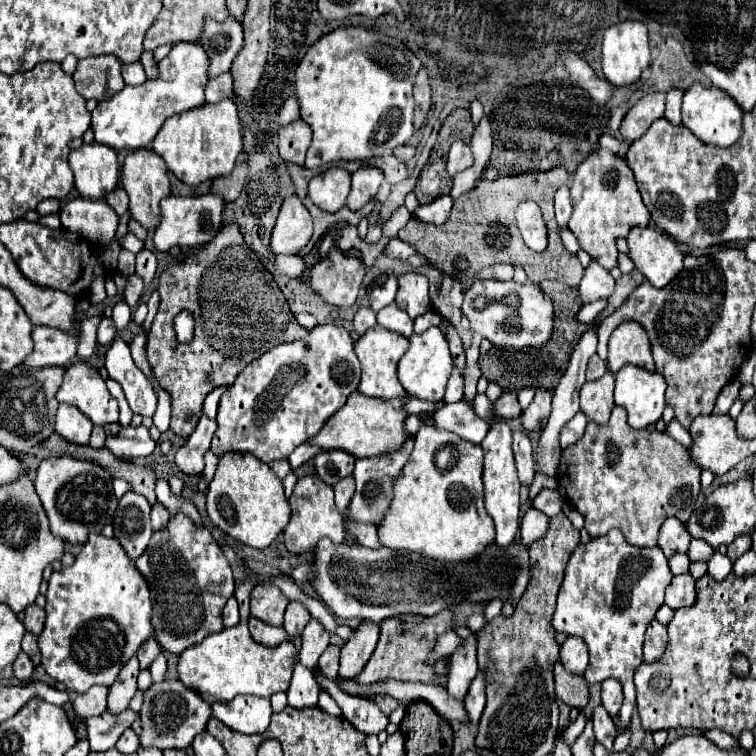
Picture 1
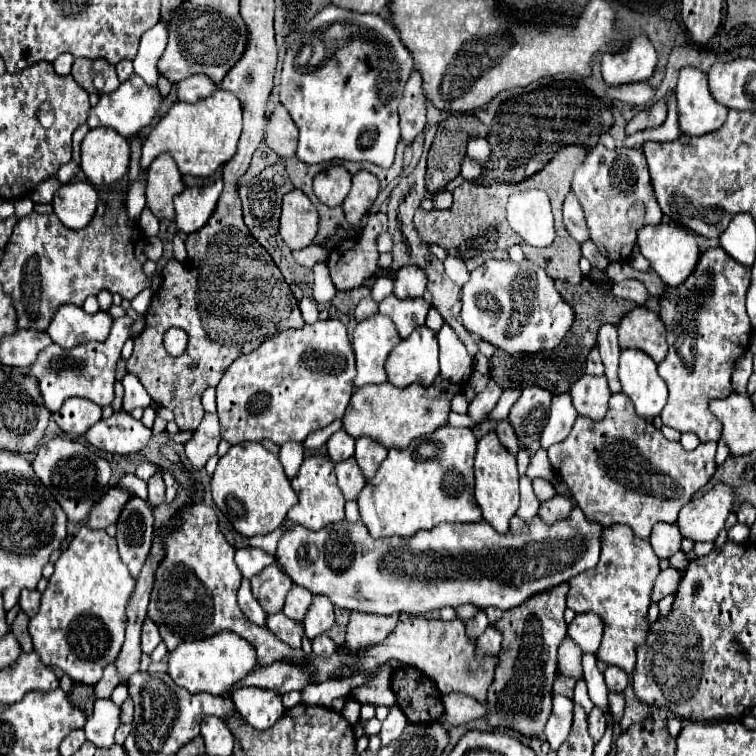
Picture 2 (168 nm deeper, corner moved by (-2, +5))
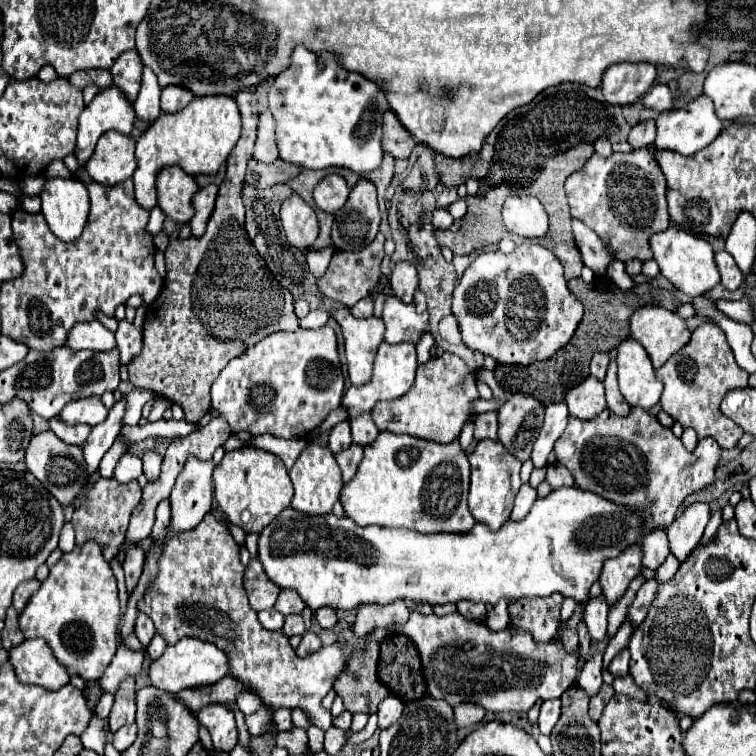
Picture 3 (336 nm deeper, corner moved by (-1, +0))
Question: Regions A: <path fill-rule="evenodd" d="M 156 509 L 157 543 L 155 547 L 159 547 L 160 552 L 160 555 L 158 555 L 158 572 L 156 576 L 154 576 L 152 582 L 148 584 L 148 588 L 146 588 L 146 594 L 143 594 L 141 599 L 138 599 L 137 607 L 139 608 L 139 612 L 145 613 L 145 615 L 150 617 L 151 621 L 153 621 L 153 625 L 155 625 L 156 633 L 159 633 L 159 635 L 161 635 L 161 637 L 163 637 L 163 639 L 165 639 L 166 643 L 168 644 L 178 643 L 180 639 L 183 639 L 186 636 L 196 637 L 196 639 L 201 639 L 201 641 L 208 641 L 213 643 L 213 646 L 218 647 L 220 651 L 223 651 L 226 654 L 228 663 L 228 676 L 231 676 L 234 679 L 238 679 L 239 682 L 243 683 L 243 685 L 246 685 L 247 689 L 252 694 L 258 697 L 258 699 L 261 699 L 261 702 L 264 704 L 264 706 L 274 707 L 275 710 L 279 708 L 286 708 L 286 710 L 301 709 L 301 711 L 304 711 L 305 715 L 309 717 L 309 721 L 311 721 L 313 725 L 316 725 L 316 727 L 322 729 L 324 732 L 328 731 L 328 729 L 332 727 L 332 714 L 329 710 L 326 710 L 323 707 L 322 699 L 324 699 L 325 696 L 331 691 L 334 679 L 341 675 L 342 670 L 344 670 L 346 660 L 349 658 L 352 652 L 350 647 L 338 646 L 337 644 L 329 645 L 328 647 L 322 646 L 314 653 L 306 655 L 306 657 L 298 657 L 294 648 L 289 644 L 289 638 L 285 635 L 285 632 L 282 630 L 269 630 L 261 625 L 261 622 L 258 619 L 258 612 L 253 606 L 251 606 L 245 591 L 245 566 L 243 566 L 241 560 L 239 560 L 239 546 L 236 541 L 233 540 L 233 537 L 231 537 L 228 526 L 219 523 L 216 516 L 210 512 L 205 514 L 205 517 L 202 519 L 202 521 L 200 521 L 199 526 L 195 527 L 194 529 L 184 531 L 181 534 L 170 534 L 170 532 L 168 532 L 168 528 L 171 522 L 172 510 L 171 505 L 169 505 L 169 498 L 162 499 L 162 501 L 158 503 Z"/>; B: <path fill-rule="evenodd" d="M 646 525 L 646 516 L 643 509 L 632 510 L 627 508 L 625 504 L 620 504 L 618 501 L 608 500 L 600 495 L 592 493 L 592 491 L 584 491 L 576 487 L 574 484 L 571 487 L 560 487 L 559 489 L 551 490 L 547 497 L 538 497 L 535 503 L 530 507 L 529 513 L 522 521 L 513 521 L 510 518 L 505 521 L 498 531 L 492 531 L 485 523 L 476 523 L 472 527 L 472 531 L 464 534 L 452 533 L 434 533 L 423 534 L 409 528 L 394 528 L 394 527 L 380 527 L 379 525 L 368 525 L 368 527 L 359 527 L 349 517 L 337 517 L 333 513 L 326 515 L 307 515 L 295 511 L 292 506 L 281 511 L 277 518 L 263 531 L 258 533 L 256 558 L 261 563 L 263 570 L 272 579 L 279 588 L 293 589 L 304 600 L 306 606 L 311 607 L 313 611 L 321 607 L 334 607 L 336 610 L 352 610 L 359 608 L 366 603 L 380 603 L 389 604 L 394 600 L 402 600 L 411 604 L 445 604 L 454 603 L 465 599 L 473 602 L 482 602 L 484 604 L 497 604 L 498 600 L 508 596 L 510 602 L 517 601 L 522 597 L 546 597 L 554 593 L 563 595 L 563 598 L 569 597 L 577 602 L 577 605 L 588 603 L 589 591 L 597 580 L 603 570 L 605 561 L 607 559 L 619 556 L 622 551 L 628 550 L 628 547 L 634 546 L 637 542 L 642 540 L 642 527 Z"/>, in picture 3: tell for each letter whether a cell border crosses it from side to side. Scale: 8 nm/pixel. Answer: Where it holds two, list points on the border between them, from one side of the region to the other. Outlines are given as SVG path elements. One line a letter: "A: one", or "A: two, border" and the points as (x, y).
A: one
B: one

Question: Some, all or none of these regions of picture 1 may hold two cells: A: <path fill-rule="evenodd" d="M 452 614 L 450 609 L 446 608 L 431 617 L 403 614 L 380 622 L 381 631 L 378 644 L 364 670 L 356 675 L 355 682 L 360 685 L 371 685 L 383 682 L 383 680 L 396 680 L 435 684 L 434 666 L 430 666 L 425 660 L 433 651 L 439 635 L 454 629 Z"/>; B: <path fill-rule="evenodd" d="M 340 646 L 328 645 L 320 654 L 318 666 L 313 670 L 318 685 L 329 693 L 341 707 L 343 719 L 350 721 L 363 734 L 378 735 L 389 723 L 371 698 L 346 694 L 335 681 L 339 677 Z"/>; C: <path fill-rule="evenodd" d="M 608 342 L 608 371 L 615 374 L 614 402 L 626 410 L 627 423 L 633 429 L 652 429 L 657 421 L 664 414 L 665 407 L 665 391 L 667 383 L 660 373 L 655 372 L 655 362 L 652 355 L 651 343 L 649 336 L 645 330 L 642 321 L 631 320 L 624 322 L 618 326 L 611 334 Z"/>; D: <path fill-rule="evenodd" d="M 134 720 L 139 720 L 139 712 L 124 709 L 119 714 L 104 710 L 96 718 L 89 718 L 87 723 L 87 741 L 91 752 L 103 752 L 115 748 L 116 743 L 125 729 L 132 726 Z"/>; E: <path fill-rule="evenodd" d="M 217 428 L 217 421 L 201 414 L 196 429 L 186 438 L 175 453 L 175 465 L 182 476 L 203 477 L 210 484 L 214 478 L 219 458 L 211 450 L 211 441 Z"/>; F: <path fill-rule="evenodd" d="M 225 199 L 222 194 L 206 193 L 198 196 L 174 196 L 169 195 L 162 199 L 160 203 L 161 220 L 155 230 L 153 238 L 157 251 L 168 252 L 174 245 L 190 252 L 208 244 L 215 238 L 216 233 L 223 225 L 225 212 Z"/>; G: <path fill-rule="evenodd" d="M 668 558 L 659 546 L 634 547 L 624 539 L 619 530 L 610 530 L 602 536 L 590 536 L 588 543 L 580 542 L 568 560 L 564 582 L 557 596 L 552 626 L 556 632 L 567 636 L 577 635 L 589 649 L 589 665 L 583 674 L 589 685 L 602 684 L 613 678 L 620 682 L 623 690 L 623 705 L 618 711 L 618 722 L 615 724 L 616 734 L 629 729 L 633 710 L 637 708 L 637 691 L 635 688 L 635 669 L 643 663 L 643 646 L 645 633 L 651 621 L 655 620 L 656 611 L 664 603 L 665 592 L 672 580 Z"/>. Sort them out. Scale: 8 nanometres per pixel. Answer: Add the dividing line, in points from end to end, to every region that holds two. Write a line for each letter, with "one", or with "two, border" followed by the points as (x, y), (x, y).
A: one
B: two, border (318, 665), (320, 671), (326, 677), (334, 680)
C: two, border (654, 372), (629, 363), (624, 364), (614, 373)
D: one
E: two, border (210, 450), (203, 457), (204, 468), (202, 476)
F: one
G: one

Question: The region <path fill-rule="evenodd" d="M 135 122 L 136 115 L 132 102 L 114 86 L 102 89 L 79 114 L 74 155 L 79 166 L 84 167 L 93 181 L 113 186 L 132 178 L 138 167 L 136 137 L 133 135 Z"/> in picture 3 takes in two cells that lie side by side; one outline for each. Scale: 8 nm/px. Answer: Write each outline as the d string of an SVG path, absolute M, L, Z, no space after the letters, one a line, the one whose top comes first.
M110 86L102 89L100 93L86 105L85 110L79 114L78 131L76 138L76 146L74 147L74 155L81 168L86 165L87 161L93 155L97 140L107 131L119 131L126 135L133 134L135 131L134 124L136 122L133 104L129 102L117 87Z
M107 131L97 140L93 155L84 165L91 179L113 186L132 178L138 167L136 137L119 131Z

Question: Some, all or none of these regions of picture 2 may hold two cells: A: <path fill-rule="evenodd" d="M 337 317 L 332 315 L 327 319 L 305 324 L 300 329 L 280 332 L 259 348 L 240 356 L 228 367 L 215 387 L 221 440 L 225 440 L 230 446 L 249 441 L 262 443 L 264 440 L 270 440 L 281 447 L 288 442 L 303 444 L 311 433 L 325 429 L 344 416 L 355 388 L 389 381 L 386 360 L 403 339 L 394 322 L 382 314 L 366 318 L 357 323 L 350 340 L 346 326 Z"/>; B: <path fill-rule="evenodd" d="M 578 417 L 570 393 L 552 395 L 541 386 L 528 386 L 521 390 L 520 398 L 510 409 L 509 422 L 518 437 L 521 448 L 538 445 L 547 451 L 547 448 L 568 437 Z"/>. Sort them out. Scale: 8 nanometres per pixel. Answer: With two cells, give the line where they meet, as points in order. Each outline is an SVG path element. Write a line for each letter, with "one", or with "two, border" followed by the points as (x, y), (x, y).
A: two, border (351, 340), (356, 367), (353, 377), (353, 385), (355, 387)
B: two, border (553, 395), (548, 418), (539, 436), (538, 444)

